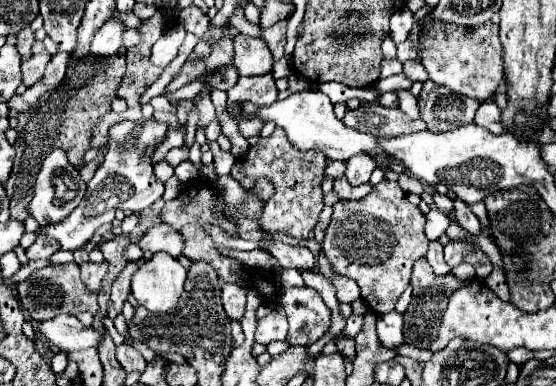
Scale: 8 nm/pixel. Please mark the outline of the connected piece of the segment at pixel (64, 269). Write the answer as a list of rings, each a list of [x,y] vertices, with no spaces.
[[[75,263],[49,265],[49,267],[39,269],[29,279],[17,283],[17,295],[19,295],[21,307],[35,321],[45,321],[45,319],[51,319],[51,317],[61,315],[61,313],[79,315],[83,311],[89,311],[89,313],[95,315],[99,311],[99,307],[97,307],[97,293],[89,293],[83,287],[81,277],[79,277],[79,265],[75,265]]]

